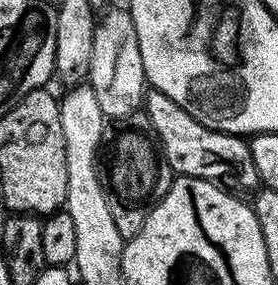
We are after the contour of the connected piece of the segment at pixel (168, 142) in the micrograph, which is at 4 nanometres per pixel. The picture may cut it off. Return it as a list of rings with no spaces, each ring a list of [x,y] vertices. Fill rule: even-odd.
[[[157,91],[147,92],[144,111],[156,131],[159,143],[162,144],[162,153],[170,164],[171,174],[204,179],[227,191],[254,191],[259,188],[256,163],[252,159],[252,151],[245,136],[221,133],[204,127],[204,123],[188,115],[188,111],[184,111],[176,103],[172,103],[168,95]]]

